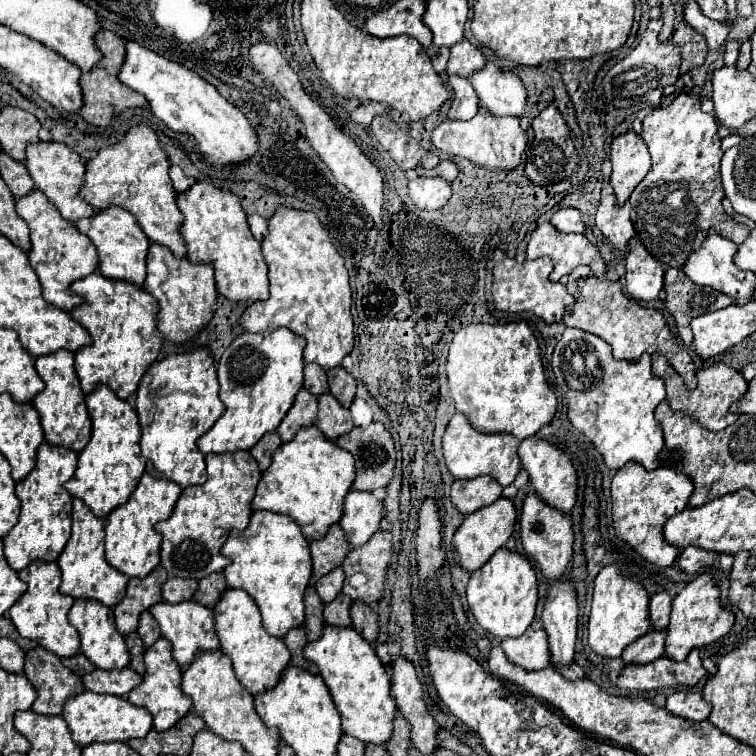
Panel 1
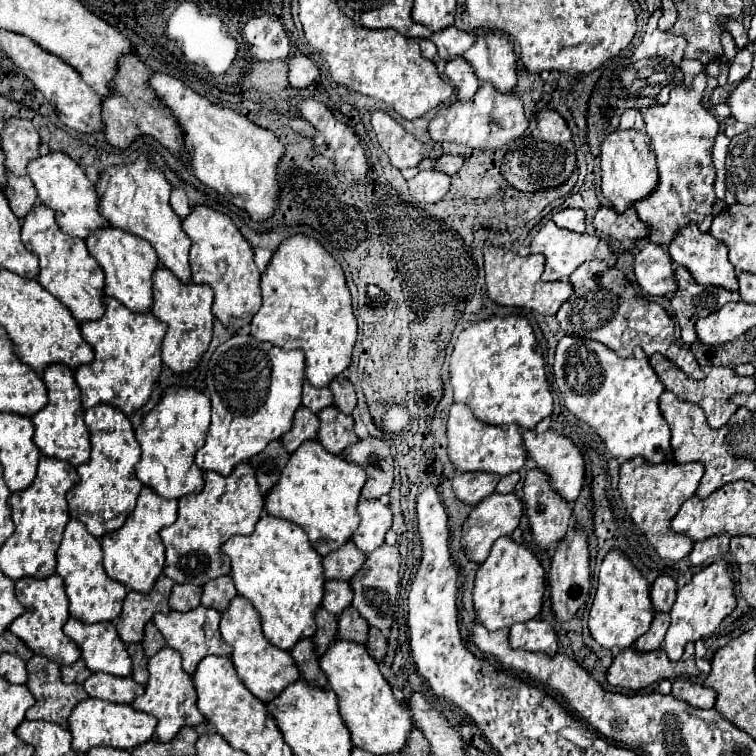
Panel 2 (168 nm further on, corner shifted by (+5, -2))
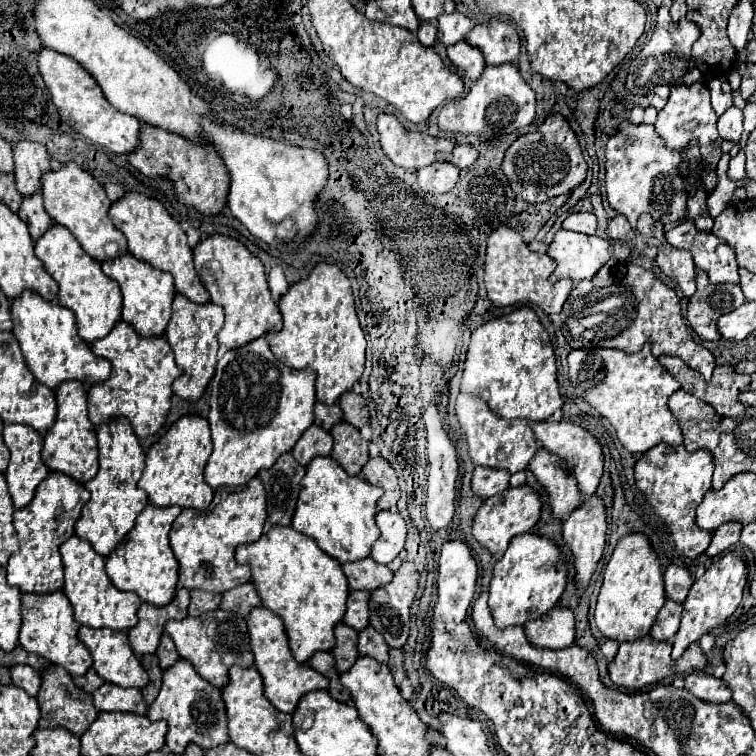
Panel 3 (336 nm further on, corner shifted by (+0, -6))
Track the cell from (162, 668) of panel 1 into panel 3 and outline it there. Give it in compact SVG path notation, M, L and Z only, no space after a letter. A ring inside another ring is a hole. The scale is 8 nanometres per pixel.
M180 659L174 667L164 671L162 689L156 701L148 709L150 721L168 721L168 735L166 735L166 747L170 753L182 755L190 743L202 747L202 749L214 749L222 743L228 743L228 725L224 715L224 701L222 691L214 685L210 685L200 673L190 665L190 661Z

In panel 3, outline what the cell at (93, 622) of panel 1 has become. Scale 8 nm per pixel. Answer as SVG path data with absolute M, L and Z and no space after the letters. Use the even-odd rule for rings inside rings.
M80 627L78 637L92 653L94 669L104 677L104 681L118 687L146 687L148 673L130 649L124 631Z

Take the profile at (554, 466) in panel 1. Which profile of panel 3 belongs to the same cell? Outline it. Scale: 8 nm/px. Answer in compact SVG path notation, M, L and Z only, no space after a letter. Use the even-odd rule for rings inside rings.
M542 421L542 423L532 423L532 431L534 431L536 439L542 443L544 449L548 449L550 453L556 453L556 455L560 455L560 457L566 459L568 469L574 471L574 475L578 479L578 487L580 487L582 495L590 497L596 491L596 487L600 483L600 477L602 477L602 471L604 471L602 447L596 441L596 437L590 431L586 431L584 427L574 425L570 421L558 421L558 423Z

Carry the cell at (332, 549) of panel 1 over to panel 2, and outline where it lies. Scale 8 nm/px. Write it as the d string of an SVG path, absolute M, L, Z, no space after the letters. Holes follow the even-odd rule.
M347 541L341 549L327 553L323 557L323 575L325 579L349 581L365 563L365 553L355 547L353 541Z

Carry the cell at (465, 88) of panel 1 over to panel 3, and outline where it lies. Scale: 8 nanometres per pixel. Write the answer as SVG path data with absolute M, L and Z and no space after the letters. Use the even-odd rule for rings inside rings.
M458 41L458 45L450 45L448 47L448 59L456 65L456 69L468 81L476 81L482 75L482 69L486 67L486 61L482 57L482 51L474 49L466 41Z

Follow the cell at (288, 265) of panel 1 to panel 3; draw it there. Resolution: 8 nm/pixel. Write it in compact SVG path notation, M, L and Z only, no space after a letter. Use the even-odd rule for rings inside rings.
M320 263L308 279L294 283L288 293L280 299L278 303L284 327L278 333L268 333L266 341L272 349L272 353L282 361L284 365L290 365L290 369L312 369L318 375L318 401L326 405L334 405L342 393L350 391L354 383L360 381L364 373L364 349L366 349L366 339L364 331L360 327L360 321L356 317L354 309L354 299L352 299L352 287L350 279L336 267L328 263Z

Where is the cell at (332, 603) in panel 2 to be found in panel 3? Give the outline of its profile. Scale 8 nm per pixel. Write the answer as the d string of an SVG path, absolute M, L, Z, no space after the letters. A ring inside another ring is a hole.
M350 591L350 597L348 597L348 603L346 603L348 609L346 609L344 623L350 625L356 631L366 629L368 623L370 623L368 601L370 601L370 593L368 591Z

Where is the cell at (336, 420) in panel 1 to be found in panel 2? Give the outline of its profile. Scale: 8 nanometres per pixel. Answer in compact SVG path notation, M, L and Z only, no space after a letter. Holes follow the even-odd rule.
M329 405L329 407L321 409L321 413L317 413L317 417L321 421L317 439L329 453L339 455L345 447L349 447L351 443L357 441L351 415L345 415L337 407Z

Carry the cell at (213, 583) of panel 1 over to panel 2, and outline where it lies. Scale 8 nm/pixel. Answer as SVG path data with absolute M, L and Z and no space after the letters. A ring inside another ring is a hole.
M229 575L217 577L217 579L209 581L207 585L203 585L201 605L217 609L217 611L225 611L235 595L237 595L237 591L235 591L233 579Z

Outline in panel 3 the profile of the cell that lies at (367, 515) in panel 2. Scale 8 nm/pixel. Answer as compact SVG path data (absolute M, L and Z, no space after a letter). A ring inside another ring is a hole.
M390 509L390 511L378 511L376 525L380 527L382 537L372 549L372 559L382 565L388 565L404 549L406 523L396 509Z

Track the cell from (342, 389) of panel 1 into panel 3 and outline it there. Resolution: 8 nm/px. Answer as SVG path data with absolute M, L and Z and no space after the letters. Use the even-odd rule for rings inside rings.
M346 391L338 405L342 407L344 411L344 421L354 425L356 429L362 429L368 421L370 421L370 413L368 413L368 405L366 405L366 399L354 391Z

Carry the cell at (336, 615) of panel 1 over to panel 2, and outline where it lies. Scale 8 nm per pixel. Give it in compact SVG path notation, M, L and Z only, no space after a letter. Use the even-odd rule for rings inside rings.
M345 609L345 613L341 613L341 617L337 619L337 635L339 639L345 641L355 641L355 643L365 643L367 639L367 621L353 609Z

